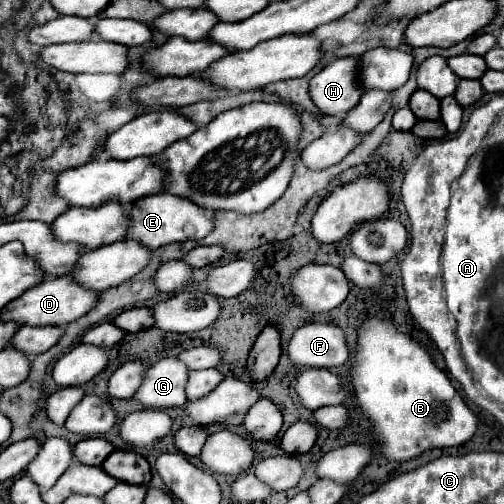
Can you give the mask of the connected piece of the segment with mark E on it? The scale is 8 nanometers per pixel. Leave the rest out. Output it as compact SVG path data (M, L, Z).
M163 191L157 195L147 195L129 207L129 227L125 239L133 239L147 249L159 249L163 245L185 239L203 239L205 235L209 235L211 229L213 229L213 213L209 209L197 207L187 199Z

